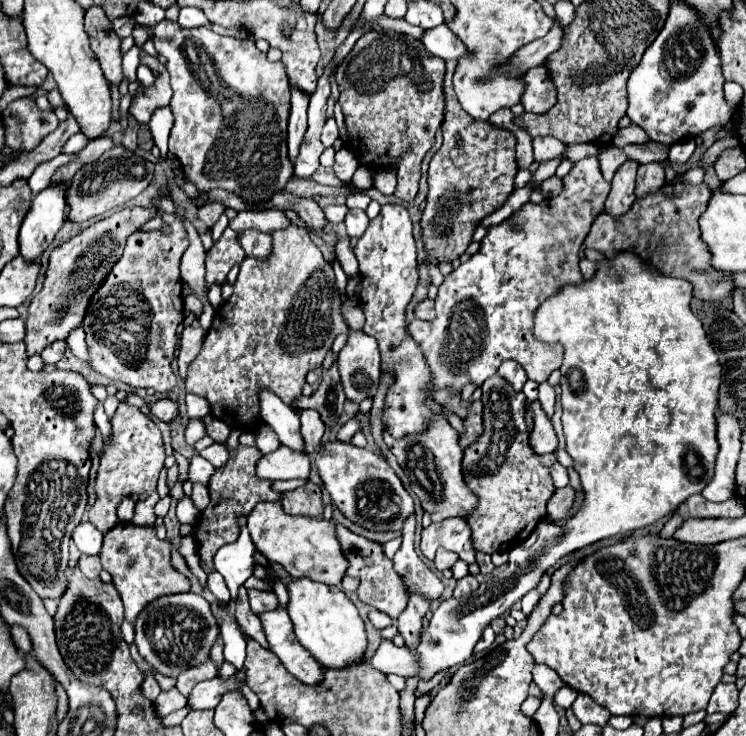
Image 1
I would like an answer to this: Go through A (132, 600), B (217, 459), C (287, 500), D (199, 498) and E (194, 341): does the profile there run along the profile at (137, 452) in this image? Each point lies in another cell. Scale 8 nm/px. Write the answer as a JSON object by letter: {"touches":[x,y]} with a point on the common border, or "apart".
{"A":{"touches":[142,525]},"B":"apart","C":"apart","D":"apart","E":"apart"}

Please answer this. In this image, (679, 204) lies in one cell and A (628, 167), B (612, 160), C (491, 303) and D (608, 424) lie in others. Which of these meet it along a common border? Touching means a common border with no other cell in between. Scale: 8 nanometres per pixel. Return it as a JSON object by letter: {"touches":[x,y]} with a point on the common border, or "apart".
{"A":{"touches":[622,213]},"B":"apart","C":{"touches":[591,224]},"D":{"touches":[655,267]}}

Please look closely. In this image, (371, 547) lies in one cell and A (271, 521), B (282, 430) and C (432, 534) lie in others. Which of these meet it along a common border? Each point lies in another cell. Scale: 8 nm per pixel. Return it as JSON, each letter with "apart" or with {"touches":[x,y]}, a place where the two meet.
{"A":{"touches":[340,547]},"B":"apart","C":"apart"}

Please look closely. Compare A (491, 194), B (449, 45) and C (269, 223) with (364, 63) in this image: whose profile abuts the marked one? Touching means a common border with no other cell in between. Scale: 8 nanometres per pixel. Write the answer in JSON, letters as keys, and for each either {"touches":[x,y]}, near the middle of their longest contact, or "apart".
{"A":{"touches":[443,114]},"B":{"touches":[431,53]},"C":"apart"}

